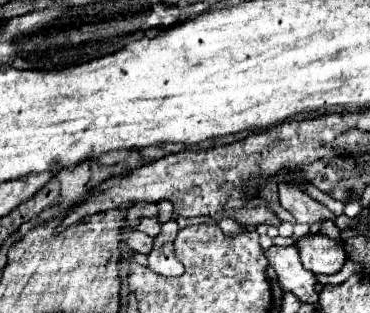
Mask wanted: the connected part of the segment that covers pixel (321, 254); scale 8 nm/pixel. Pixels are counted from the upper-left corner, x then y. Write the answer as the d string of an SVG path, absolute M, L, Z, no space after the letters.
M321 234L305 236L297 242L301 262L313 274L337 274L347 262L347 252L343 242L329 240Z

